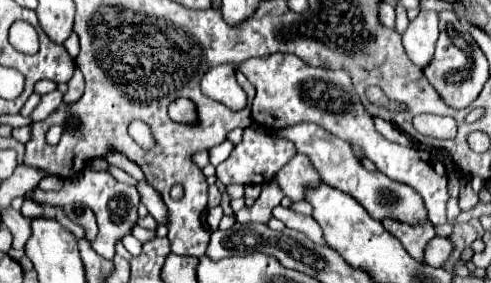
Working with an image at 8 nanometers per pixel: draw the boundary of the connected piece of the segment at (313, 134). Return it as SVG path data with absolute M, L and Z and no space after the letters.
M301 123L297 127L287 127L283 131L277 131L277 135L293 141L297 151L305 153L311 159L311 163L319 171L321 179L329 187L339 189L339 191L351 195L353 199L357 199L367 209L367 213L373 215L375 219L379 219L379 221L381 219L399 219L401 223L425 223L425 221L429 221L423 197L419 197L417 191L411 191L411 187L407 187L403 183L395 183L393 179L389 179L381 171L367 171L355 159L351 147L345 141L323 131L321 127L317 127L313 123Z

